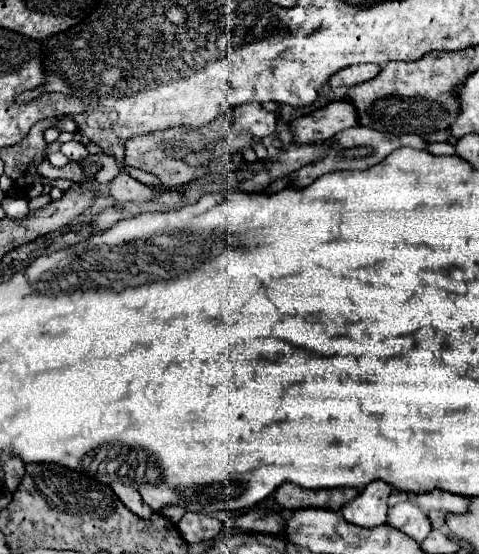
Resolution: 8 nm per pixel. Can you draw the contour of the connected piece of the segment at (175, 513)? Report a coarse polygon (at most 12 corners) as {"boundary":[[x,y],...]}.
{"boundary":[[165,506],[161,514],[167,516],[173,524],[183,518],[183,506]]}

